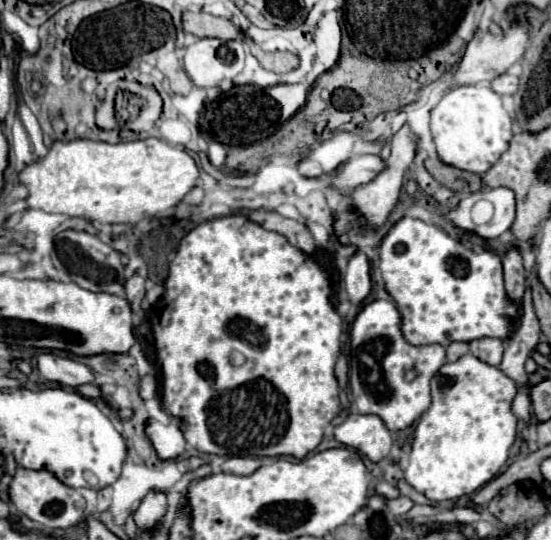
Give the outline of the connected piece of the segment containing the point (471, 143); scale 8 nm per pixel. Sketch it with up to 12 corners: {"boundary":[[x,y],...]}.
{"boundary":[[519,78],[459,86],[431,110],[445,164],[485,174],[509,148]]}

